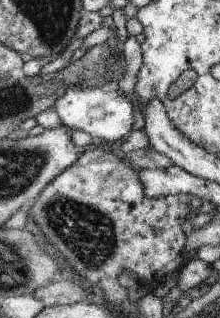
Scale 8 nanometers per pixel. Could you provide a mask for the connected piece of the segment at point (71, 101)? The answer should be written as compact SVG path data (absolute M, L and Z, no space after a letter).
M71 85L65 89L63 97L59 97L52 105L53 111L57 113L60 123L65 127L84 131L93 139L101 139L105 143L124 139L126 133L130 133L133 124L133 105L122 90L109 89L109 87L81 87L81 85Z

